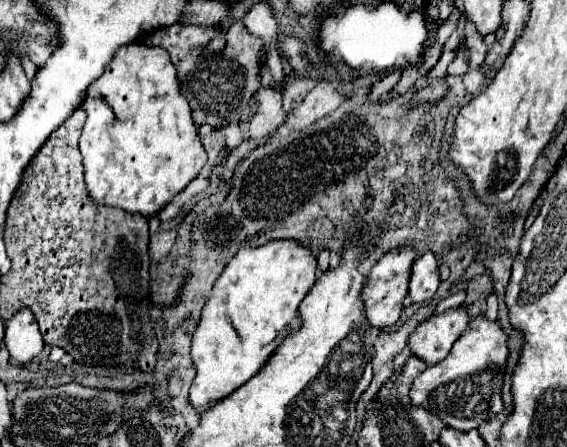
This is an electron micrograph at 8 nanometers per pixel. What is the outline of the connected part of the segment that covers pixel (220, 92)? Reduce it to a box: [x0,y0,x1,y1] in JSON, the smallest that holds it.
[147,23,263,127]

